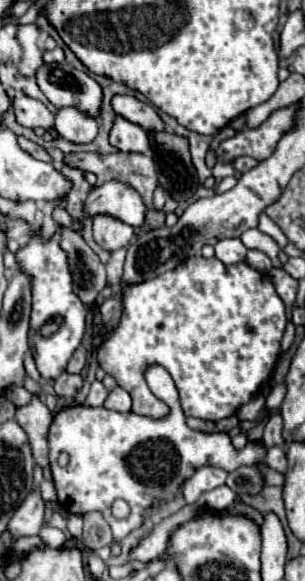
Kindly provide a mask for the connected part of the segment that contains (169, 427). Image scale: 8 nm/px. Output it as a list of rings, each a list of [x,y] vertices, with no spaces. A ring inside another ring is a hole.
[[[152,365],[144,369],[144,379],[150,391],[168,405],[170,413],[162,419],[152,419],[136,413],[110,411],[106,407],[74,405],[58,411],[48,431],[50,445],[50,465],[58,501],[66,511],[84,515],[88,511],[100,511],[112,527],[114,539],[122,539],[132,529],[140,527],[142,513],[156,501],[172,499],[182,483],[202,465],[222,467],[234,471],[236,467],[260,463],[268,451],[264,441],[250,441],[246,447],[236,449],[228,433],[202,433],[186,425],[182,413],[176,385],[170,373]],[[60,453],[70,455],[66,467],[58,465]],[[114,499],[124,499],[130,505],[130,515],[126,519],[116,519],[112,515]]]

